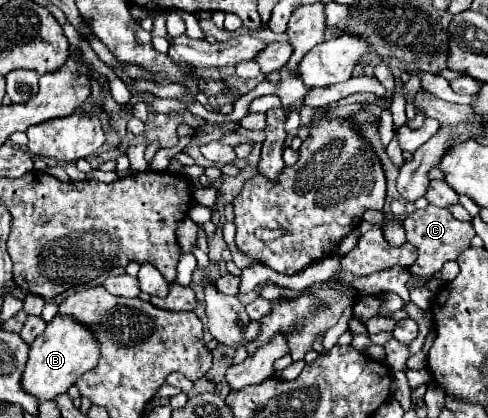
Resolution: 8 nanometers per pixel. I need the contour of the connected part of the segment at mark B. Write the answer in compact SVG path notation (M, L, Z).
M58 313L46 325L44 333L38 335L30 345L30 357L22 379L24 391L38 399L54 399L56 395L68 391L68 387L74 385L82 373L90 371L98 363L98 359L100 347L98 341L94 339L94 333L74 317Z

